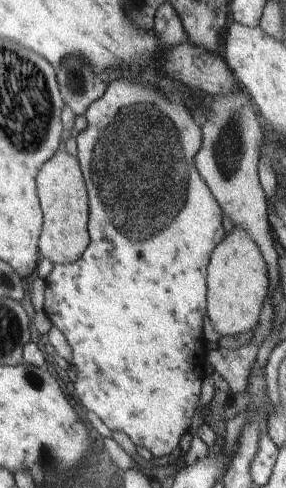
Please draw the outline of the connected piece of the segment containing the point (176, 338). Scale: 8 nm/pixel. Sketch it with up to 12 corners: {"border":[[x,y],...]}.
{"border":[[179,92],[84,115],[90,243],[43,312],[155,458],[200,398],[224,212]]}

